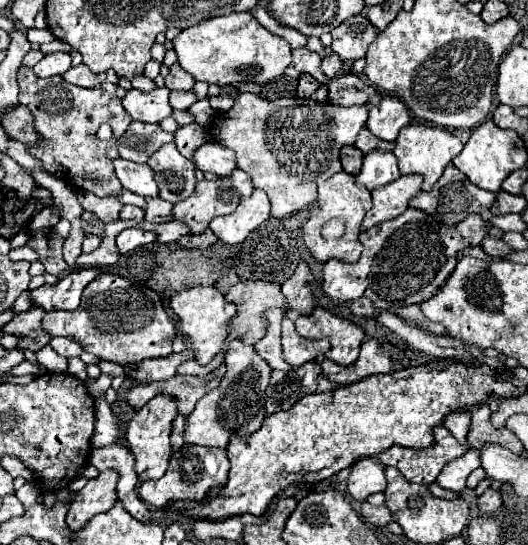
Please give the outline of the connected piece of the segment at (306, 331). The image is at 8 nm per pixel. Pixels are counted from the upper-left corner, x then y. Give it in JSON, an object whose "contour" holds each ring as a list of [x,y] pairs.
{"contour":[[[316,307],[310,317],[296,317],[294,321],[298,335],[308,339],[330,337],[328,359],[340,365],[352,365],[358,359],[364,329],[344,317],[338,317],[322,307]]]}

